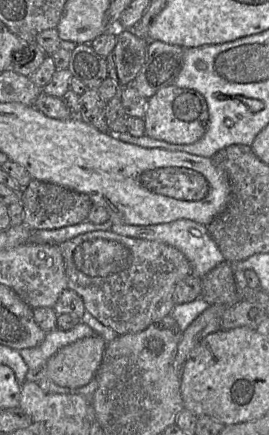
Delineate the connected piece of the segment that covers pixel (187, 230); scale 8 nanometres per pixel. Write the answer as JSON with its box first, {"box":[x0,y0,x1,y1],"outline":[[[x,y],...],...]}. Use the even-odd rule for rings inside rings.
{"box":[110,219,225,278],"outline":[[[178,219],[154,225],[113,224],[110,231],[132,238],[159,241],[175,247],[186,257],[191,266],[192,275],[195,277],[202,278],[214,267],[225,261],[206,226],[189,219]]]}

